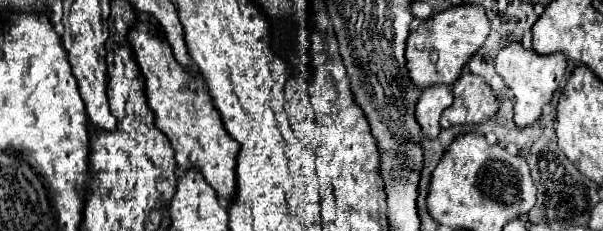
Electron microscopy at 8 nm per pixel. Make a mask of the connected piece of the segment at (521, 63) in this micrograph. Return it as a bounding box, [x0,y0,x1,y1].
[496,42,566,128]

